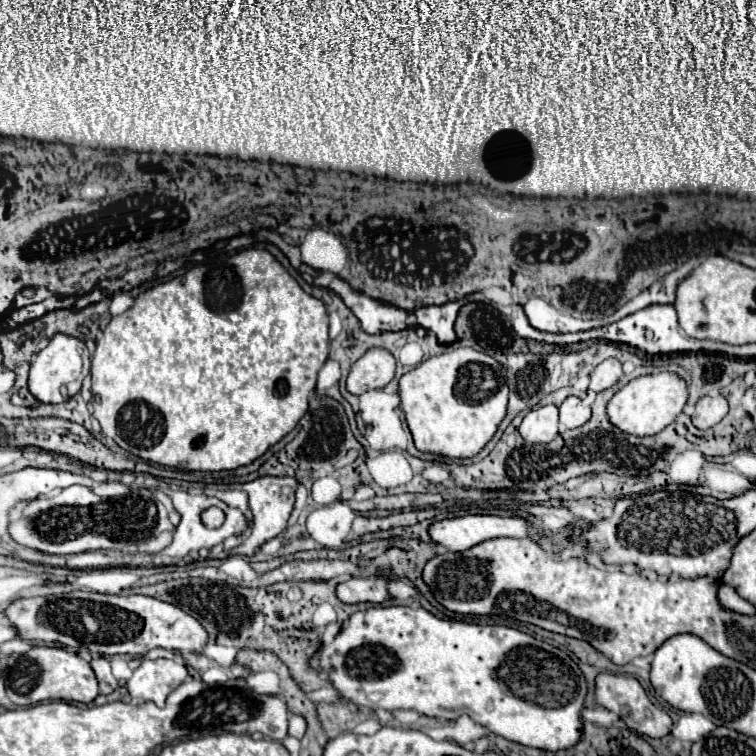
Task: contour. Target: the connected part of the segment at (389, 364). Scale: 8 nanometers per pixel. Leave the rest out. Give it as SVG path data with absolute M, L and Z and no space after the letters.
M370 348L352 364L346 388L356 396L370 388L384 388L394 378L394 370L396 360L386 348Z

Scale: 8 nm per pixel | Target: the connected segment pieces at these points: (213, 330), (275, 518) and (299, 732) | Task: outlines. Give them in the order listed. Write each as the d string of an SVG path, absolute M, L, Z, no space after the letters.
M250 248L232 256L220 254L212 262L190 268L184 276L176 276L168 282L144 290L136 296L132 308L120 316L112 316L92 354L92 414L100 422L104 436L112 438L120 448L146 462L152 460L160 466L178 470L234 470L262 456L270 446L280 442L304 416L308 410L310 392L316 388L316 374L328 358L328 344L328 312L324 302L306 294L268 250Z
M260 476L252 482L244 482L244 484L236 484L238 490L244 490L248 494L248 506L250 506L250 512L252 512L252 522L250 522L250 538L246 538L240 546L232 548L230 552L232 554L244 554L244 556L252 556L262 542L278 536L286 524L288 524L288 518L290 518L290 512L294 508L294 496L288 494L288 496L282 496L282 488L288 486L288 488L296 488L296 478L280 478L280 476Z
M292 714L290 716L290 736L302 738L304 732L306 732L306 718L300 714Z

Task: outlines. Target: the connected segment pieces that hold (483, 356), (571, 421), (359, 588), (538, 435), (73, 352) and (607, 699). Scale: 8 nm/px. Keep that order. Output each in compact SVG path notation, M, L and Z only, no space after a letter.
M450 348L448 352L432 356L410 372L402 374L400 398L400 408L406 414L408 428L420 452L434 452L448 458L472 458L488 444L506 416L508 386L504 384L504 368L490 354L474 348Z
M568 396L560 404L560 422L564 428L578 428L590 420L590 406L586 406L578 396Z
M356 576L336 586L336 596L344 604L360 604L360 602L374 602L380 604L388 600L386 580L380 576Z
M548 404L530 410L518 430L528 442L546 444L548 440L554 440L558 434L558 408L554 404Z
M56 334L50 338L50 344L36 354L30 366L28 388L40 402L58 404L74 396L82 388L82 380L88 374L90 374L90 354L84 340L68 336L68 334Z
M606 672L598 674L598 678L596 678L596 702L600 706L604 706L606 710L620 714L620 718L624 720L624 724L632 732L638 732L638 734L648 736L648 738L664 738L666 734L670 734L672 718L648 700L644 688L640 686L640 682L636 678L614 676L614 674L606 674Z

